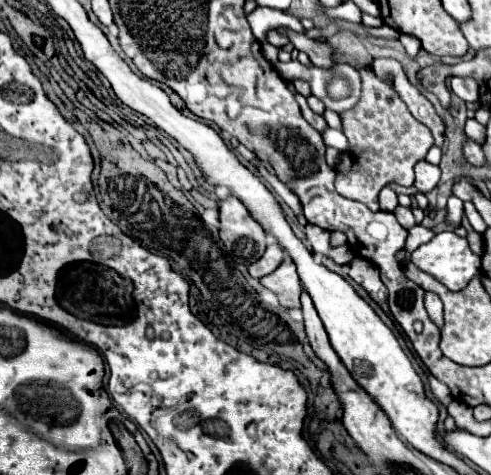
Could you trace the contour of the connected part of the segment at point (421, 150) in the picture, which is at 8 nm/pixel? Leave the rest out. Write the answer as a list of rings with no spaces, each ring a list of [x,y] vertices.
[[[360,69],[360,73],[362,99],[350,113],[342,113],[344,135],[350,141],[350,149],[342,155],[336,167],[336,191],[348,199],[366,203],[370,211],[378,211],[378,193],[384,185],[398,183],[412,187],[414,165],[434,145],[434,137],[412,117],[388,83],[380,81],[372,71]]]

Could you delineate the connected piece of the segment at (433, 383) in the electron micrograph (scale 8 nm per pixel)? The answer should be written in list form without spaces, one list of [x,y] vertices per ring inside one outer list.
[[[428,375],[428,385],[430,385],[430,391],[434,393],[434,397],[444,405],[444,407],[448,407],[450,403],[452,403],[452,395],[450,395],[450,389],[444,385],[444,383],[440,383],[436,377],[432,377],[432,375]]]

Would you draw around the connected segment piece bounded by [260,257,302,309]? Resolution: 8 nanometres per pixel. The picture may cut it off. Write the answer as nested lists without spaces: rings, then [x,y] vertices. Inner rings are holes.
[[[286,257],[282,261],[282,265],[260,279],[260,283],[270,289],[272,293],[276,293],[278,301],[282,307],[290,309],[290,307],[296,307],[300,309],[300,293],[302,293],[302,285],[298,281],[298,275],[296,275],[296,265],[290,261],[290,257]]]

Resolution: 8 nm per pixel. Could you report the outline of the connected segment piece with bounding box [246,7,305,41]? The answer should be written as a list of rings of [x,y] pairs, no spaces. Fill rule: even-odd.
[[[256,7],[250,15],[246,15],[246,19],[248,19],[250,29],[258,41],[264,41],[266,31],[275,30],[279,27],[288,27],[299,33],[305,32],[298,19],[282,13],[278,9],[270,9],[270,7]]]

